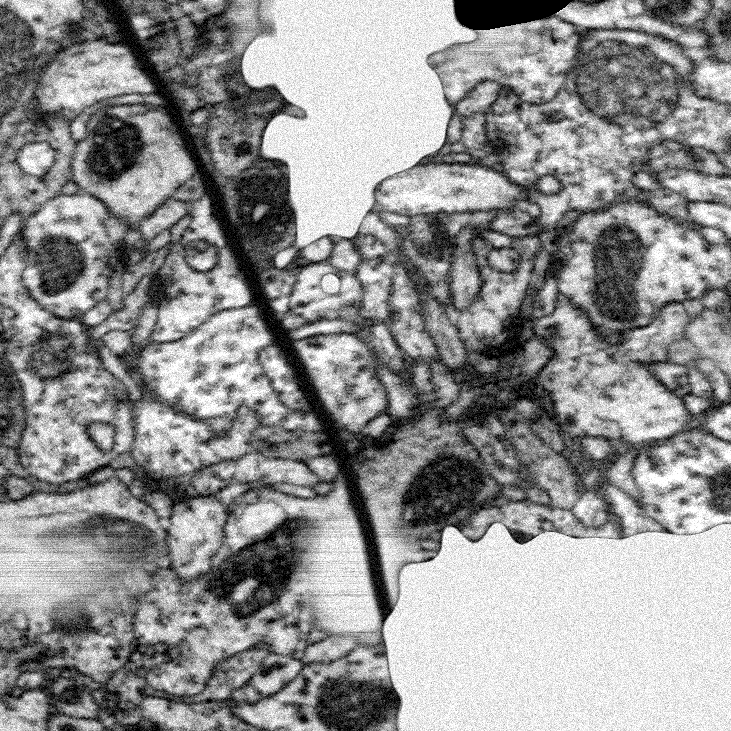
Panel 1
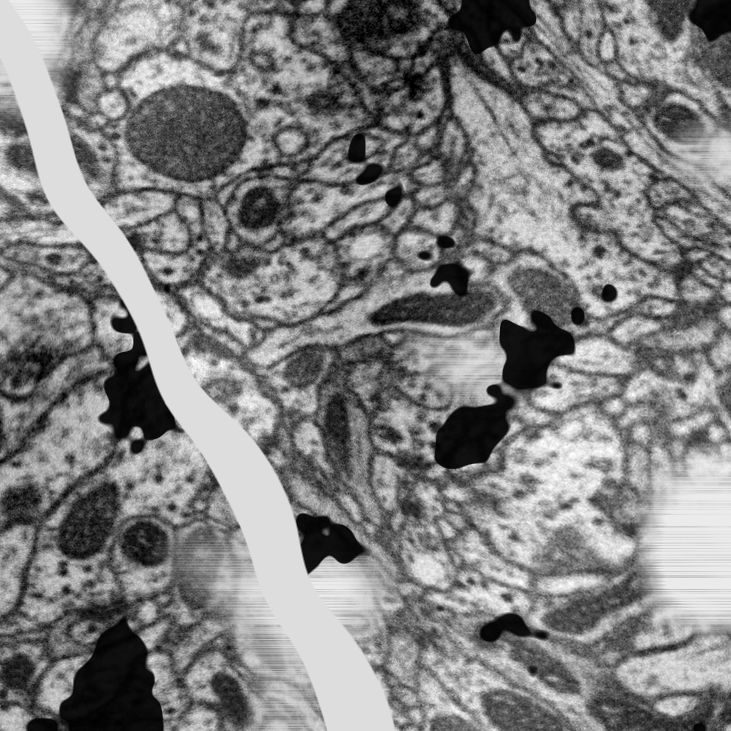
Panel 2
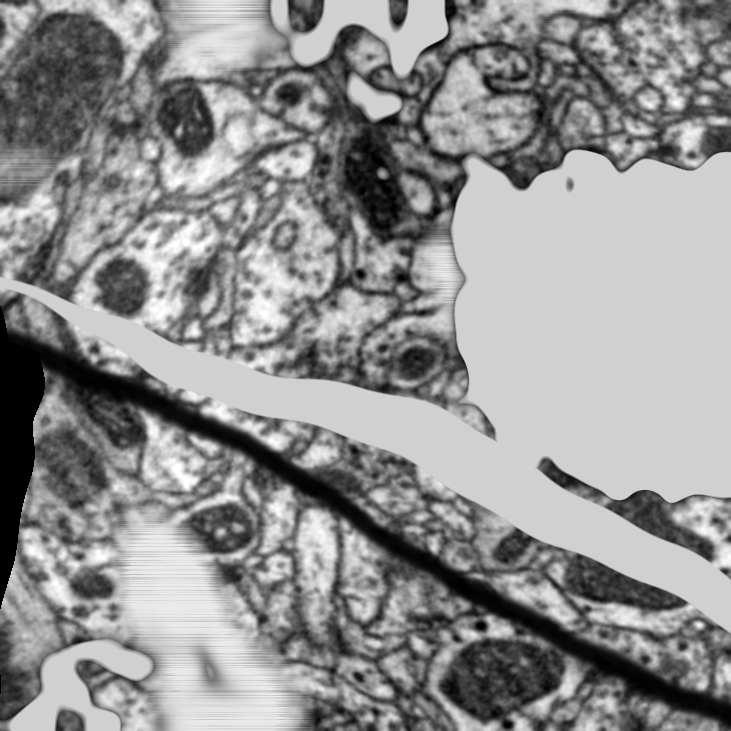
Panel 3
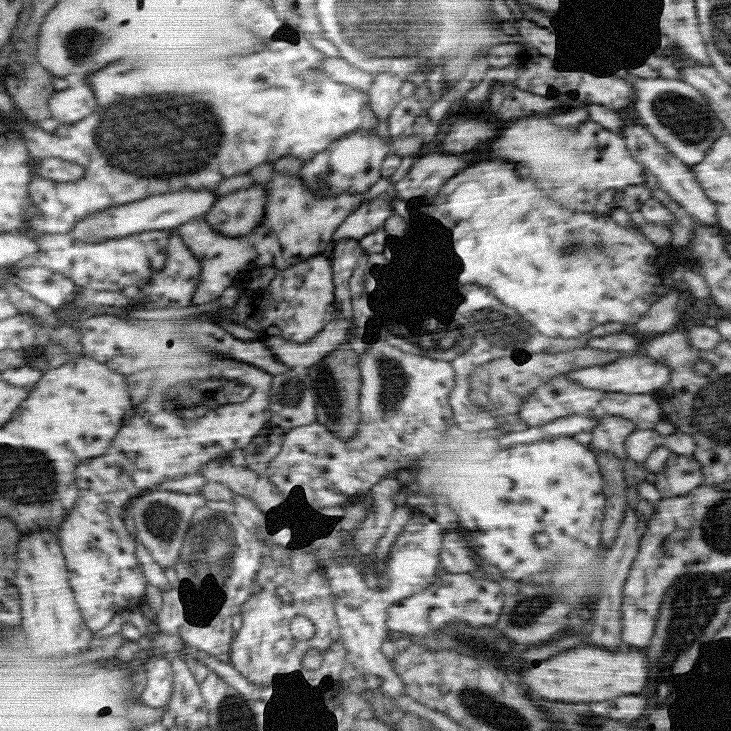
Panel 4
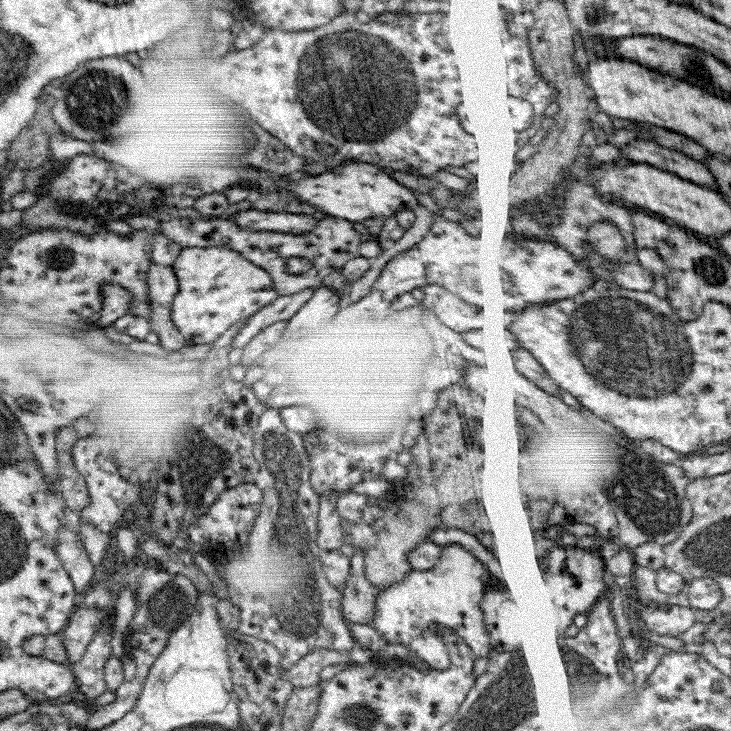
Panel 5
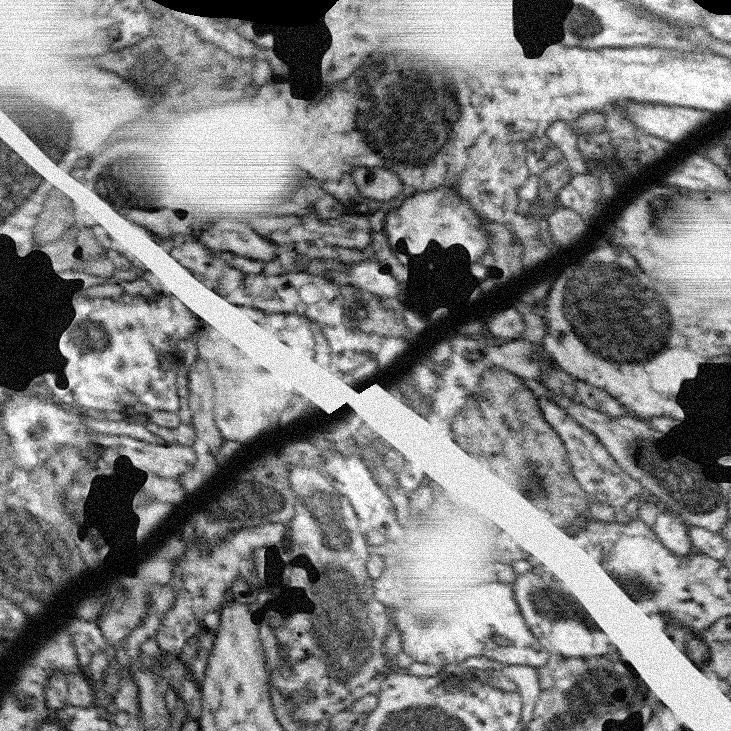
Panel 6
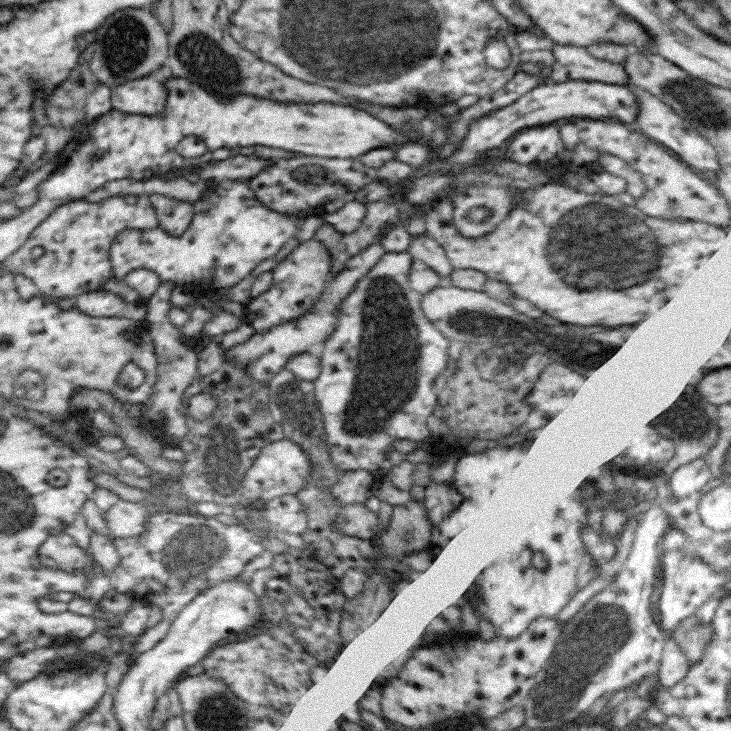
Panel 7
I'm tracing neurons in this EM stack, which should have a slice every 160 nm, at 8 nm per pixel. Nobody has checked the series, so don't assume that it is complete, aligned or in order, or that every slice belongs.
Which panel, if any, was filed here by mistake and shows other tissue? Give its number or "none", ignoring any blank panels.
none

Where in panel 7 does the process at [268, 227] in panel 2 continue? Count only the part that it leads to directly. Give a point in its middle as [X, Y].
[175, 218]

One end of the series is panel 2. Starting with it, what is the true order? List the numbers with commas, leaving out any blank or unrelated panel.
2, 4, 7, 5, 6, 3, 1

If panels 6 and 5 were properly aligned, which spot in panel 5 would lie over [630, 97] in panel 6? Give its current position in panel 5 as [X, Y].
[635, 82]

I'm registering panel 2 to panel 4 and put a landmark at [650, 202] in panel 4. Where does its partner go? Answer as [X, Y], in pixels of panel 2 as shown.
[667, 196]

